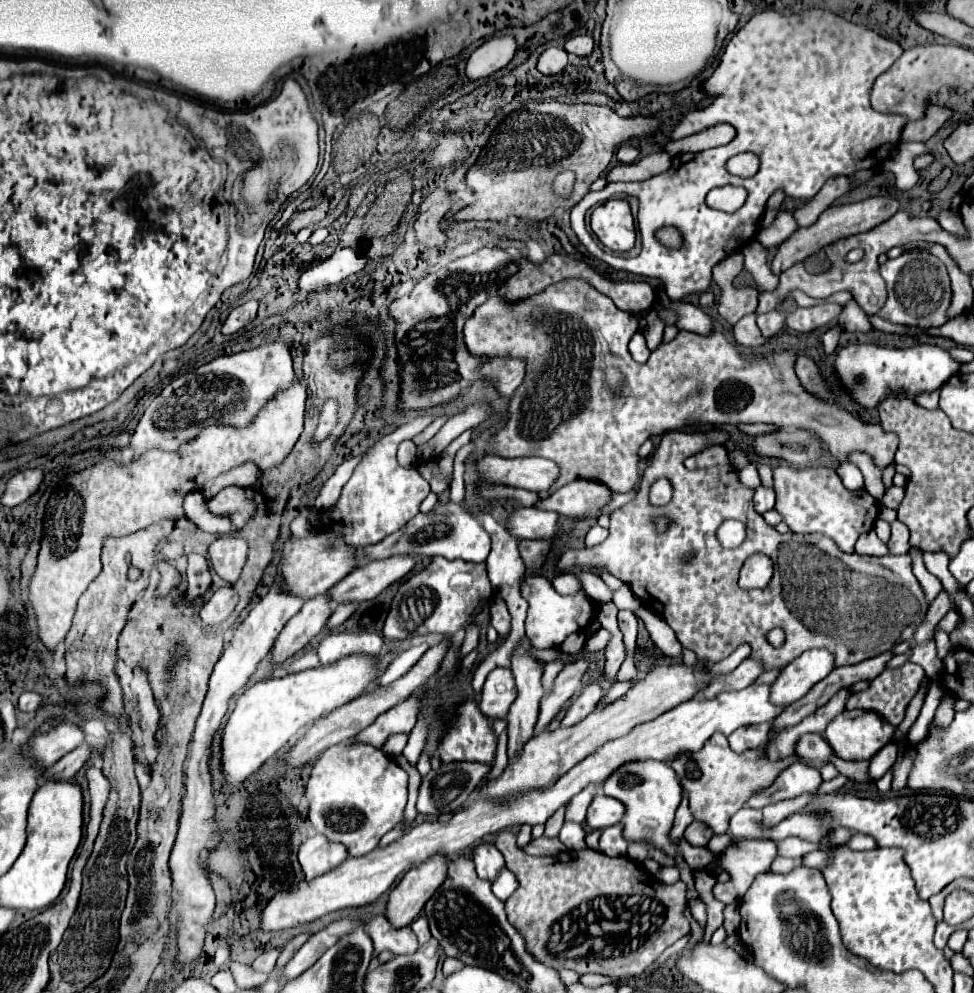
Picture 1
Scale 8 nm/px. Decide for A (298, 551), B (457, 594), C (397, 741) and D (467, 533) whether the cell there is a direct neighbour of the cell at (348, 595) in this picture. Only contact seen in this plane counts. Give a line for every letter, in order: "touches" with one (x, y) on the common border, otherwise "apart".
A: touches (340, 580)
B: touches (407, 576)
C: apart
D: touches (385, 558)

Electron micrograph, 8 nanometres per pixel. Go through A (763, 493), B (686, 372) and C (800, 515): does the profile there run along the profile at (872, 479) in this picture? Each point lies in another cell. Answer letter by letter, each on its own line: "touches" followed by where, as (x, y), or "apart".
A: apart
B: touches (868, 454)
C: touches (871, 495)

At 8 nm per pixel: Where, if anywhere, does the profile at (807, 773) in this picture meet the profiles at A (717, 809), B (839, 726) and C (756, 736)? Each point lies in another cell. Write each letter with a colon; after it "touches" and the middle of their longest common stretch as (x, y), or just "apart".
A: touches (773, 782)
B: apart
C: apart

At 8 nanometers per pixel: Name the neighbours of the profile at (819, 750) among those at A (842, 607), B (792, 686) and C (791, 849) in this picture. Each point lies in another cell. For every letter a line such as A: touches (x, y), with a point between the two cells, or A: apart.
A: apart
B: apart
C: apart

